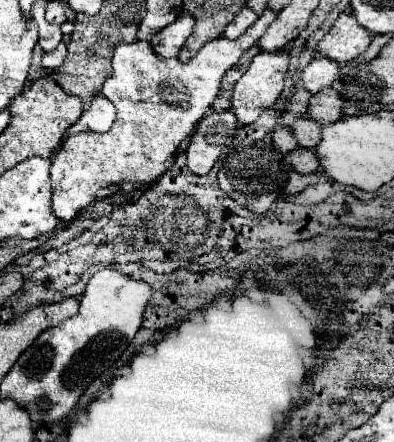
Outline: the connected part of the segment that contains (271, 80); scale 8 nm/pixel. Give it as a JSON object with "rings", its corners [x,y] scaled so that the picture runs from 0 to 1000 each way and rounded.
{"rings":[[[695,115],[695,120],[655,120],[624,165],[609,174],[609,183],[594,192],[589,206],[589,256],[599,260],[609,283],[635,283],[655,269],[655,260],[675,247],[690,242],[701,219],[716,210],[721,197],[721,170],[731,156],[731,120],[726,115]]]}

